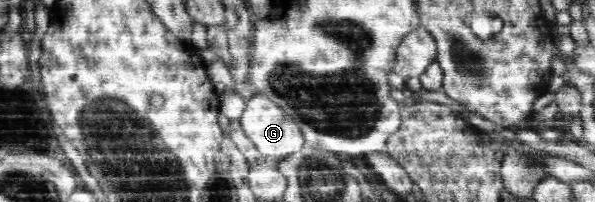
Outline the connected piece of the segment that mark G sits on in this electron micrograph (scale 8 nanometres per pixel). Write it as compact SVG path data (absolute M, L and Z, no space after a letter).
M256 94L247 99L239 121L246 137L250 137L250 141L264 159L277 162L303 150L305 139L302 137L301 128L277 103L264 94Z

